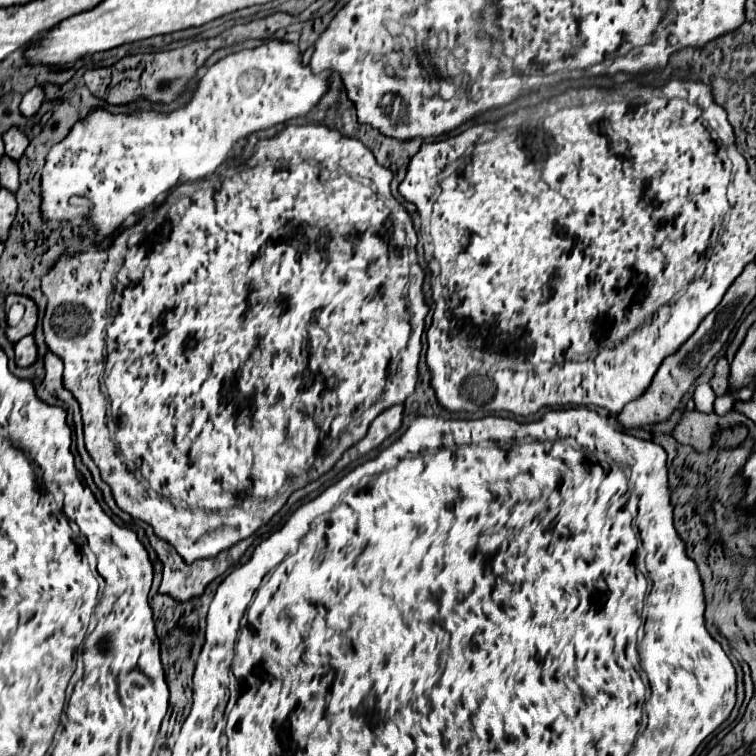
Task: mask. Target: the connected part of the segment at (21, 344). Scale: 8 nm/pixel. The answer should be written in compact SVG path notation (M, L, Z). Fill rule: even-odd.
M27 335L15 343L15 361L21 367L29 367L37 361L37 343L33 335Z

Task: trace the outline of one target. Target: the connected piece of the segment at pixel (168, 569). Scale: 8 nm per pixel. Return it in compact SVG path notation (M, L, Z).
M143 523L143 529L145 529L145 533L147 533L147 537L149 537L149 541L151 541L151 545L153 545L155 553L157 553L157 557L163 561L163 581L161 581L159 591L161 591L161 593L167 593L167 595L173 595L173 597L179 599L179 601L185 601L185 599L191 599L191 597L201 595L201 593L205 591L205 587L207 587L215 577L219 577L229 565L233 565L233 563L239 559L239 553L237 553L237 551L243 553L243 551L247 549L247 545L249 545L249 539L243 539L243 541L239 541L237 545L229 547L227 551L221 551L221 553L219 553L217 557L213 557L213 559L207 557L207 559L199 559L199 561L195 561L193 565L189 565L189 563L183 561L183 557L177 555L177 551L171 547L171 543L159 539L159 537L153 533L151 525Z

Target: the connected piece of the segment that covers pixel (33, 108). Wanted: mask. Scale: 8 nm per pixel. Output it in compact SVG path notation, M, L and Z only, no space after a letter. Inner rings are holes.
M35 85L33 89L29 89L29 91L23 95L23 101L21 101L21 113L23 113L25 117L31 117L33 113L39 111L43 99L45 99L43 85Z

